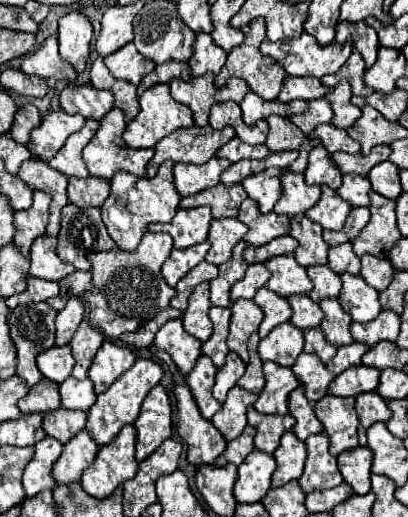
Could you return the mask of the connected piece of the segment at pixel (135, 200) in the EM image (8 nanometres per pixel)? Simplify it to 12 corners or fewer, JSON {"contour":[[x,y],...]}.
{"contour":[[173,162],[155,178],[117,172],[103,222],[135,250],[151,222],[169,222],[181,196]]}

